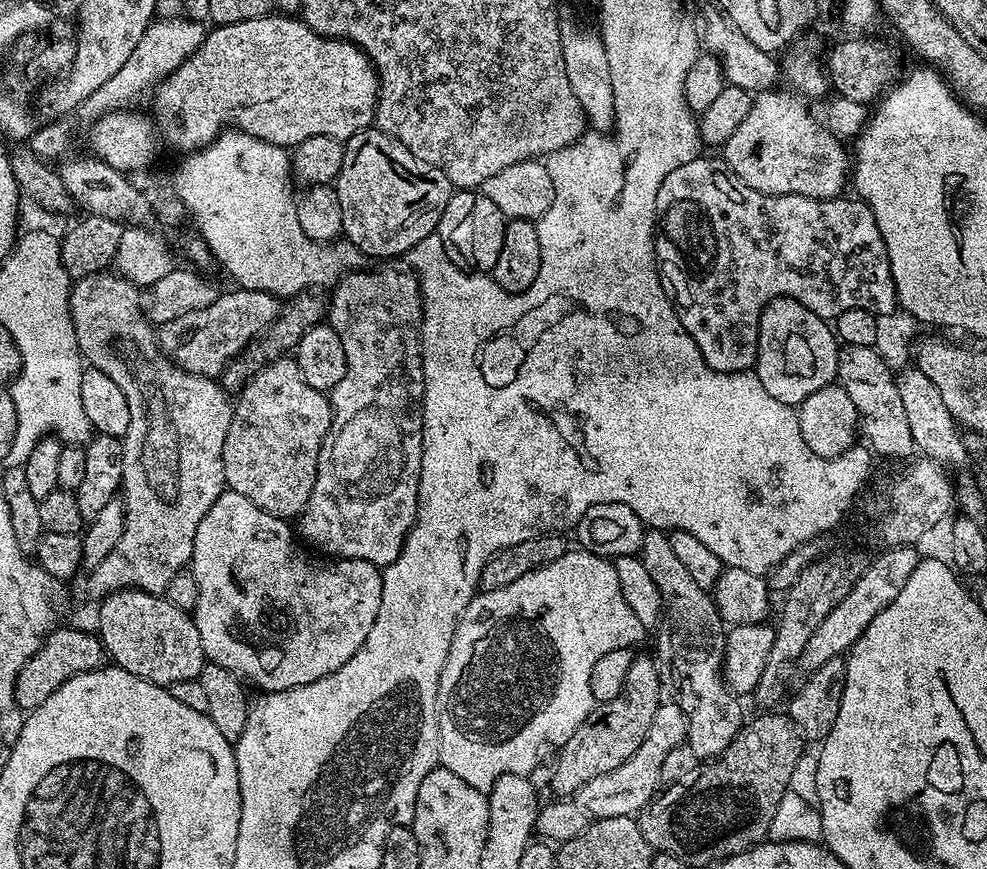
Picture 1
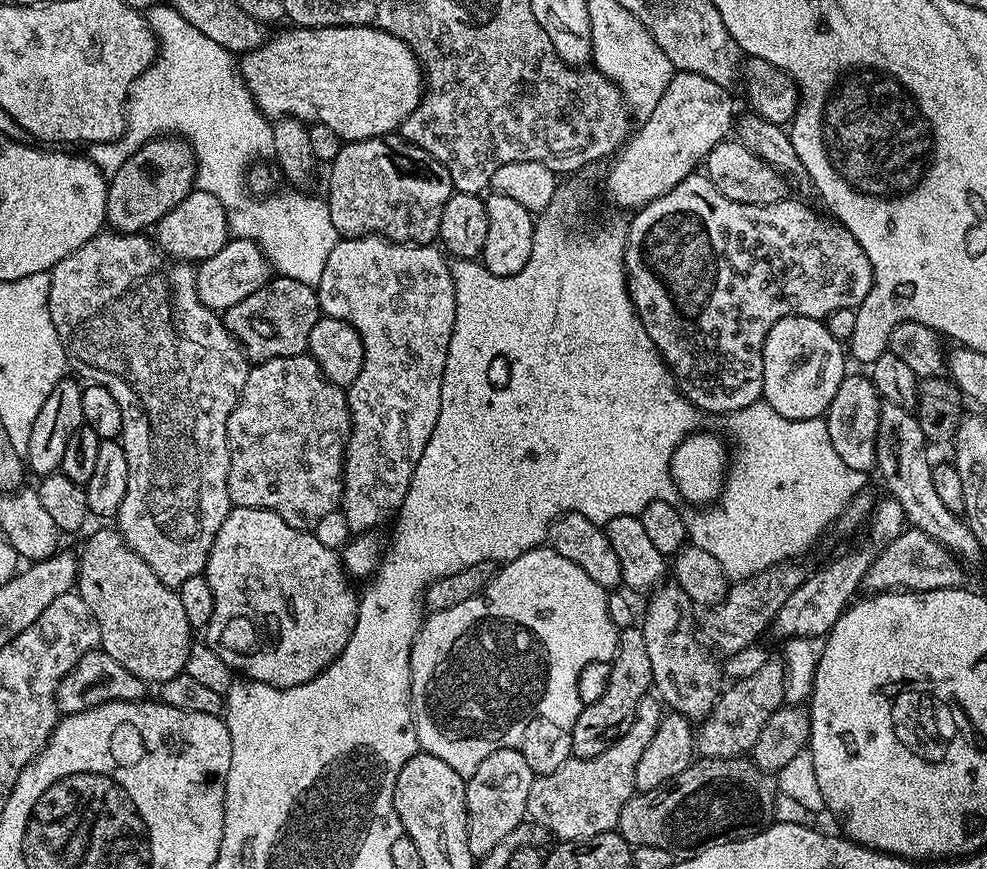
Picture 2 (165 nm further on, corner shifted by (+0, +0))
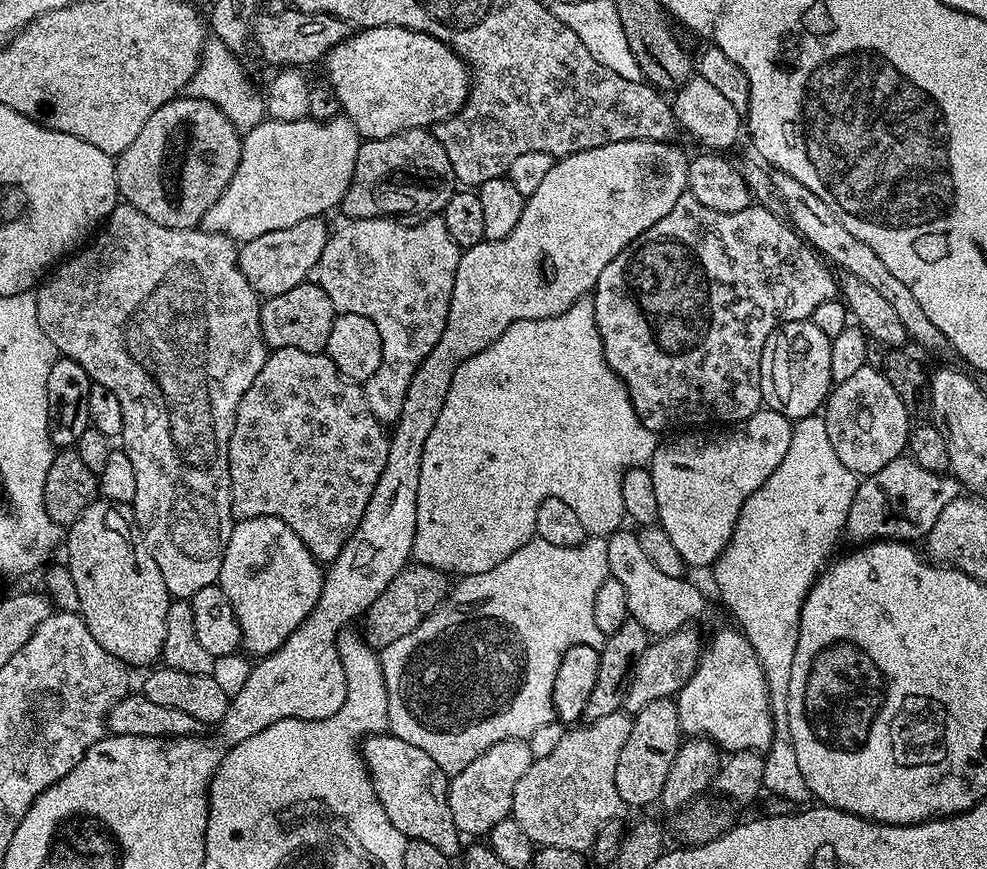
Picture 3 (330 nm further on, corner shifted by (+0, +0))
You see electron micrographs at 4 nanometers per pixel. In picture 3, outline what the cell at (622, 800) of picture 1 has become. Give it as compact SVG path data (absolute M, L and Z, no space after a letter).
M621 710L606 714L606 718L569 727L568 733L545 756L537 755L533 759L530 770L526 770L526 774L518 778L518 786L514 786L511 815L511 819L516 820L532 839L533 845L587 853L596 841L598 830L621 815L622 805L618 798L618 786L614 786L614 770L618 767L618 754L622 754L622 746L626 746L631 729L632 716L629 713Z

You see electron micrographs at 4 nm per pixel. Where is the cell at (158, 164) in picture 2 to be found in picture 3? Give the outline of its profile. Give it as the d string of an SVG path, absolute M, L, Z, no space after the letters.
M189 94L181 95L166 102L146 118L138 138L126 146L116 161L116 186L123 203L134 206L146 214L158 226L171 228L194 228L200 220L222 198L222 190L234 178L240 161L240 141L242 133L231 124L230 118L216 104L199 100Z

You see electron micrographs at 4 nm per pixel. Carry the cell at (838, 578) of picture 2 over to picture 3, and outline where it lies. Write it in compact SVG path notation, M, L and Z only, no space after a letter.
M907 455L899 456L857 483L854 502L850 502L848 511L846 536L856 540L852 542L923 541L934 522L938 522L938 514L961 495L962 485L955 476L922 470L916 460Z

